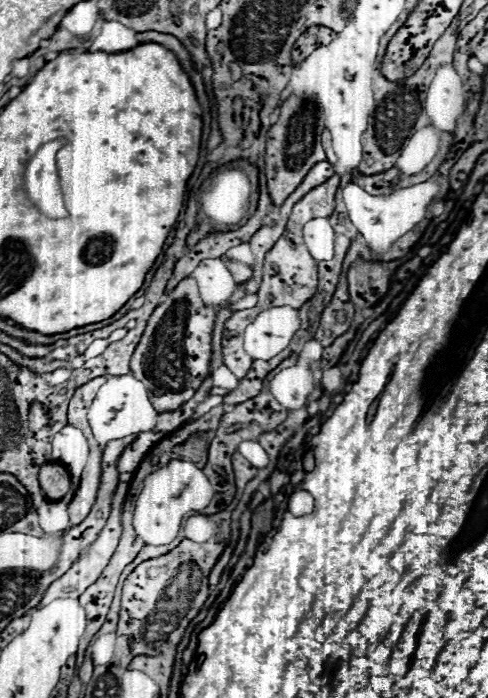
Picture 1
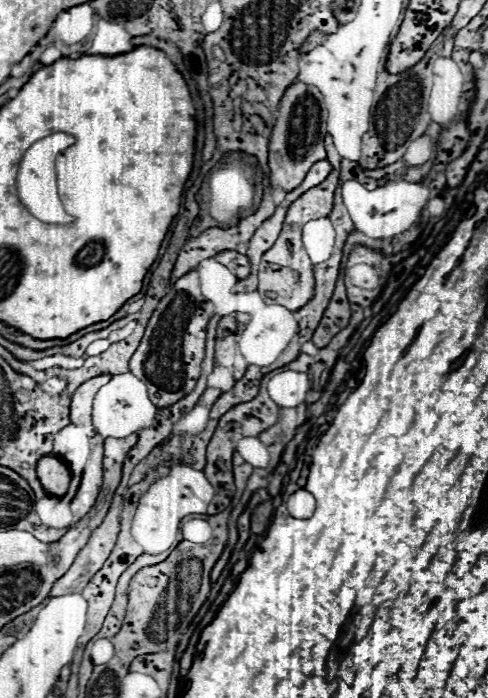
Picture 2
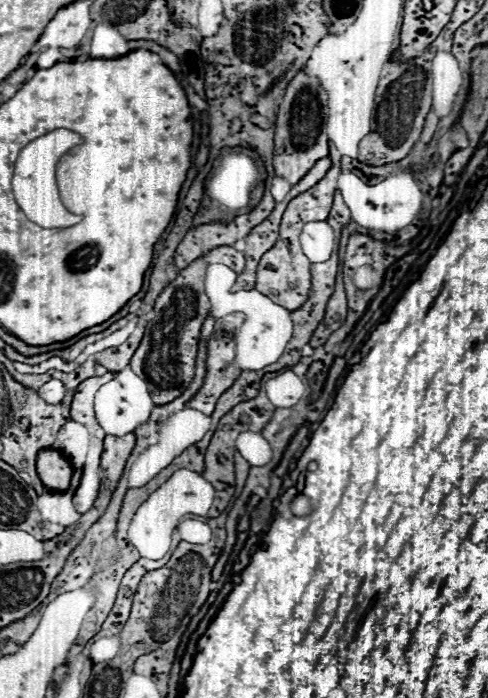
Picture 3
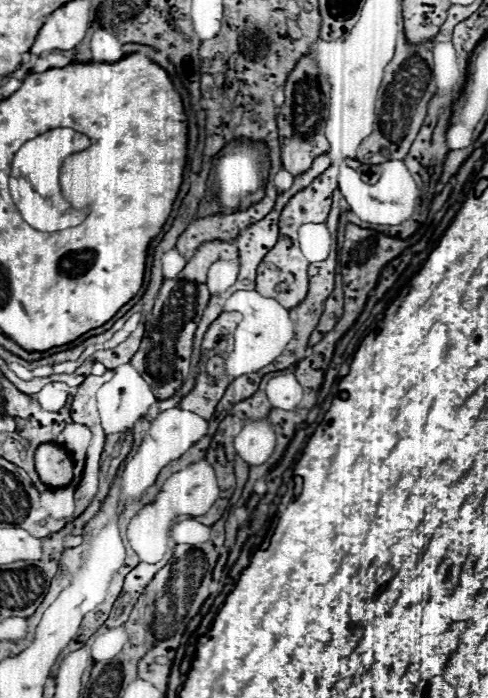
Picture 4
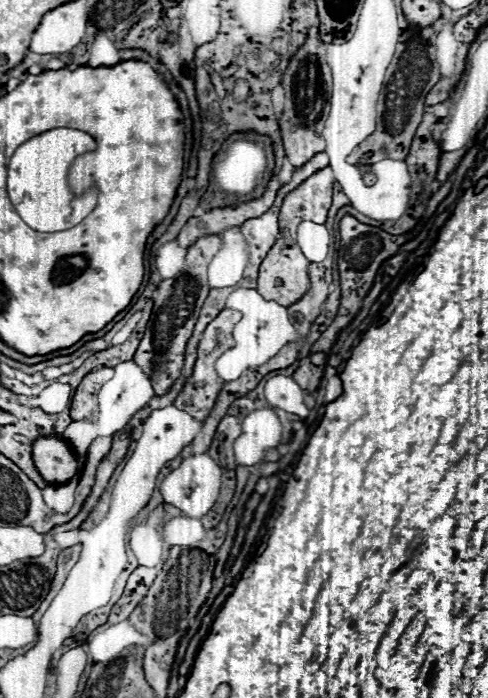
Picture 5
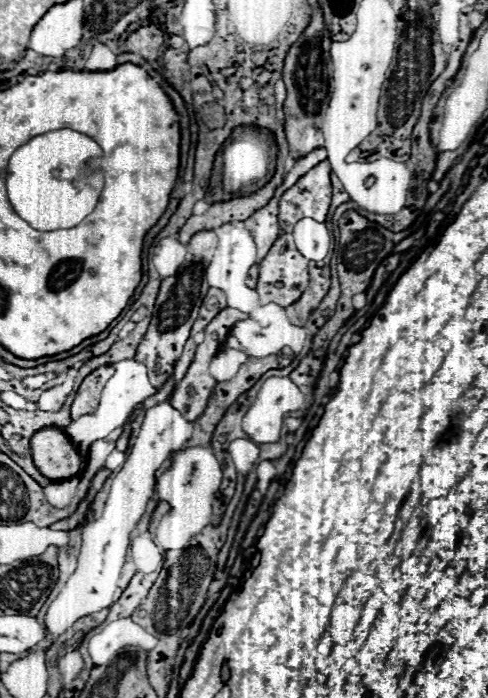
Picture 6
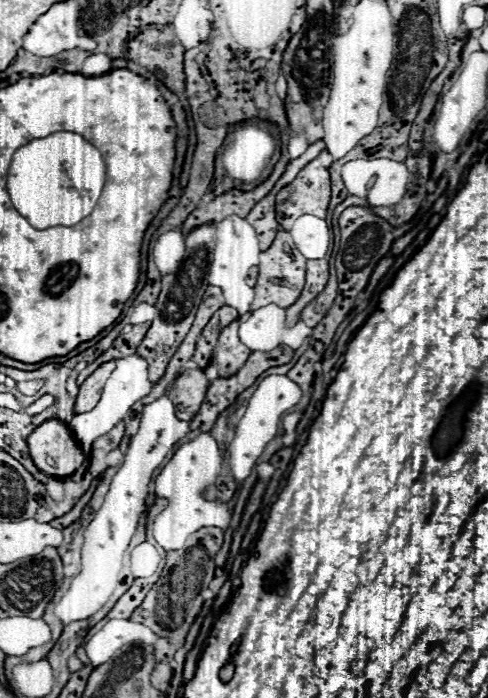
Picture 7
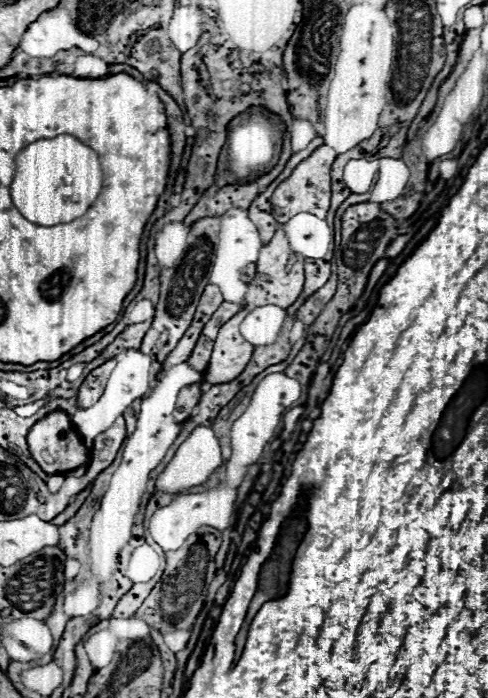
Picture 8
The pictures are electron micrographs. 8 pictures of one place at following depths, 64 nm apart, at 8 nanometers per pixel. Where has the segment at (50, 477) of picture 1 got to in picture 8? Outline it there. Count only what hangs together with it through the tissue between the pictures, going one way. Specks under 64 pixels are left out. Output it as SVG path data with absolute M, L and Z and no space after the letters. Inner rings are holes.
M52 410L42 420L38 420L28 432L28 446L30 446L32 458L38 462L38 466L46 474L70 472L74 468L78 468L80 464L84 464L86 456L88 456L88 450L80 438L78 430L74 428L70 416L64 410Z

